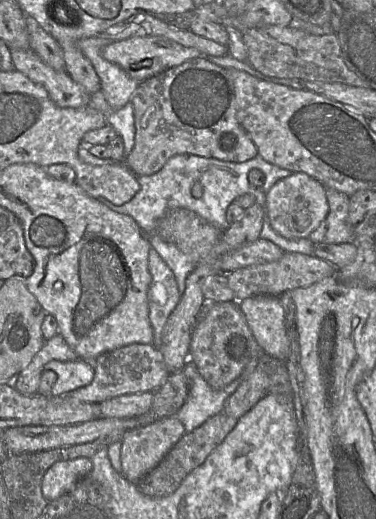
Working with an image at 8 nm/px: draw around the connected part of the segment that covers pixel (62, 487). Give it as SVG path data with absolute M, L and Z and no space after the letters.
M79 457L55 462L42 480L42 492L50 502L74 488L77 482L89 475L93 469L90 458Z

